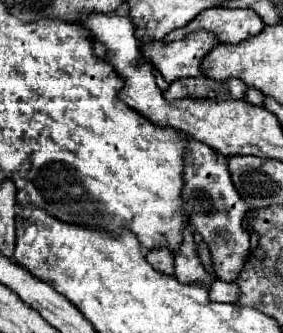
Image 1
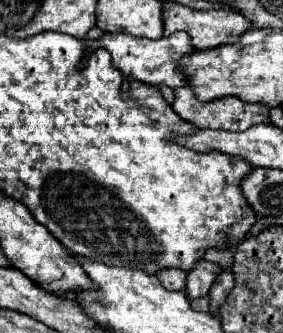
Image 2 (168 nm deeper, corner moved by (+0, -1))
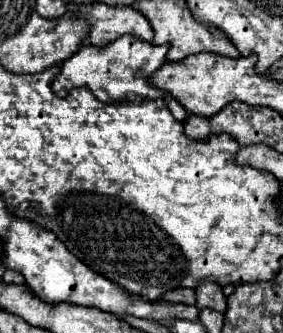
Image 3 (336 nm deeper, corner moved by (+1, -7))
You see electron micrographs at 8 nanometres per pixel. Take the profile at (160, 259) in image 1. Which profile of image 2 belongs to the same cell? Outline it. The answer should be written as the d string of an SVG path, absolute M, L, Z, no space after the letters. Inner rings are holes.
M164 269L158 273L158 279L162 285L166 285L166 289L172 289L172 291L186 291L186 271L180 271L180 269Z

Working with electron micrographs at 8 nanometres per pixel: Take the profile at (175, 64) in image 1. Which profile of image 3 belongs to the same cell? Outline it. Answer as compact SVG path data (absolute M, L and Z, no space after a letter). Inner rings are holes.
M121 35L119 39L103 47L83 45L73 57L61 63L61 71L53 83L53 91L59 97L65 97L73 87L89 87L97 99L109 101L109 103L129 101L131 97L141 97L141 99L167 97L169 93L153 87L149 81L151 75L159 69L157 61L159 61L159 53L163 51L165 47L157 47L153 43L147 43L131 35Z

